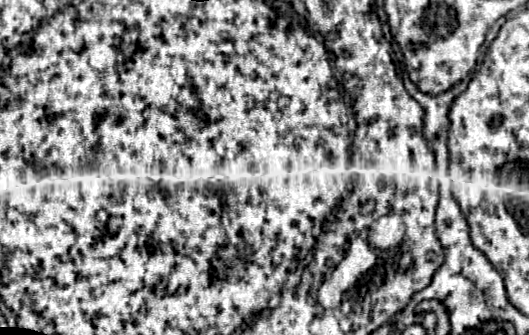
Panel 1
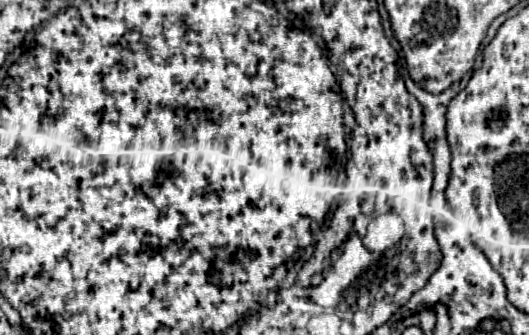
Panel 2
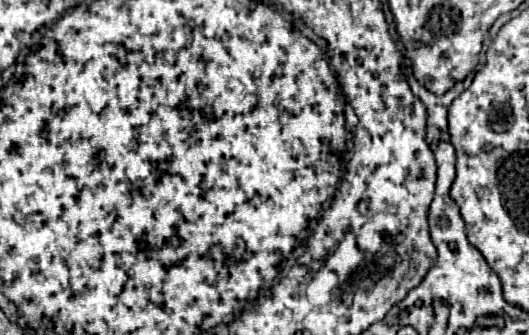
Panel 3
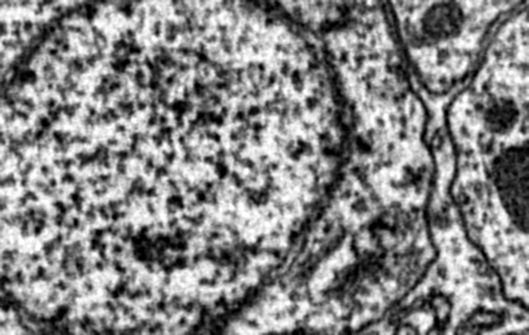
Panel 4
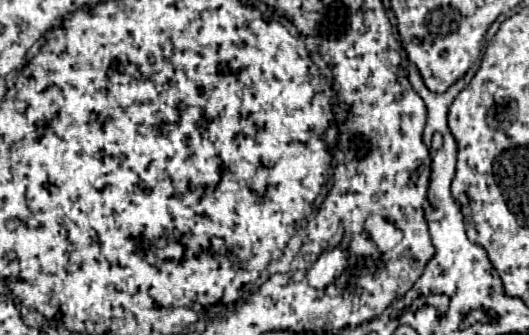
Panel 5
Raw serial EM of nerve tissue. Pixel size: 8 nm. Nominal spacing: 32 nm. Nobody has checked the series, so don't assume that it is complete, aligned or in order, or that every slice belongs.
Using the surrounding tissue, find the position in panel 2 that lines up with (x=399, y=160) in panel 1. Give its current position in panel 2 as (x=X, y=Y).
(x=399, y=156)

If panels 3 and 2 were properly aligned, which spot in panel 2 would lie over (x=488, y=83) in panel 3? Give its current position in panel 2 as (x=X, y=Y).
(x=484, y=82)

